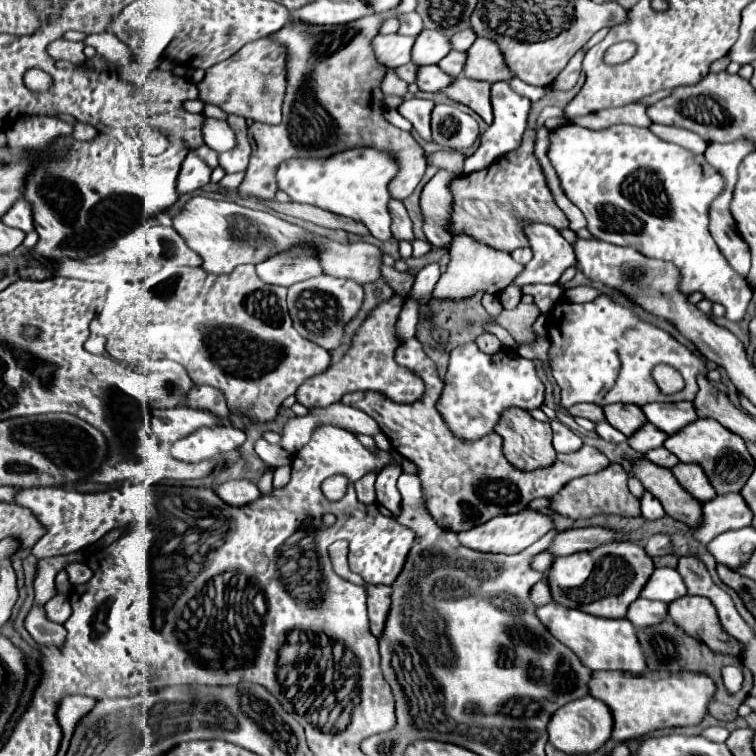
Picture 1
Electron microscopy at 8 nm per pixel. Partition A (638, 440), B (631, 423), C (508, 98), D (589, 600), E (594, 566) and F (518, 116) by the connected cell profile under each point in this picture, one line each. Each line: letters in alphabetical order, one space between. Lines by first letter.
A
B
C F
D E

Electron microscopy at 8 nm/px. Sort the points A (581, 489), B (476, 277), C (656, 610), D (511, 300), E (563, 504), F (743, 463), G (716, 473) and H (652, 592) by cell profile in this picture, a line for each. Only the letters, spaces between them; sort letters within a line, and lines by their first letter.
A E
B
C
D
F G
H

